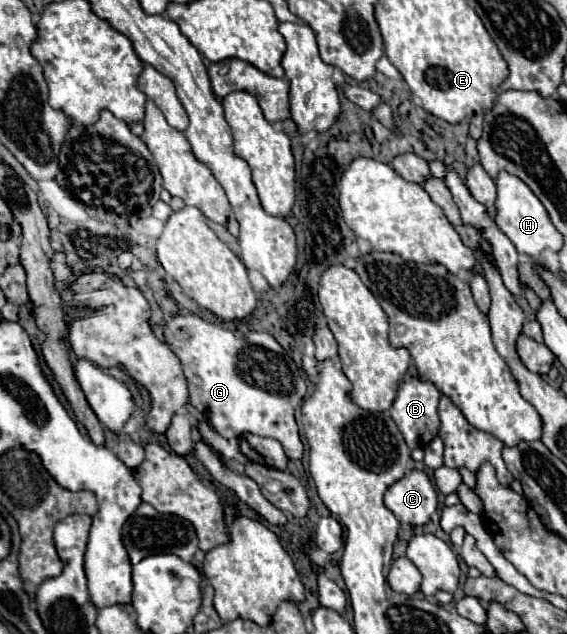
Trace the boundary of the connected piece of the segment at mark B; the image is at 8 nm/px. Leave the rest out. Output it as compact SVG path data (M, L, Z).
M405 377L399 383L397 397L389 411L391 411L391 417L395 419L399 431L403 433L409 449L425 447L437 435L437 431L439 431L439 413L437 413L439 397L441 397L439 389L431 381L423 381L421 377Z

